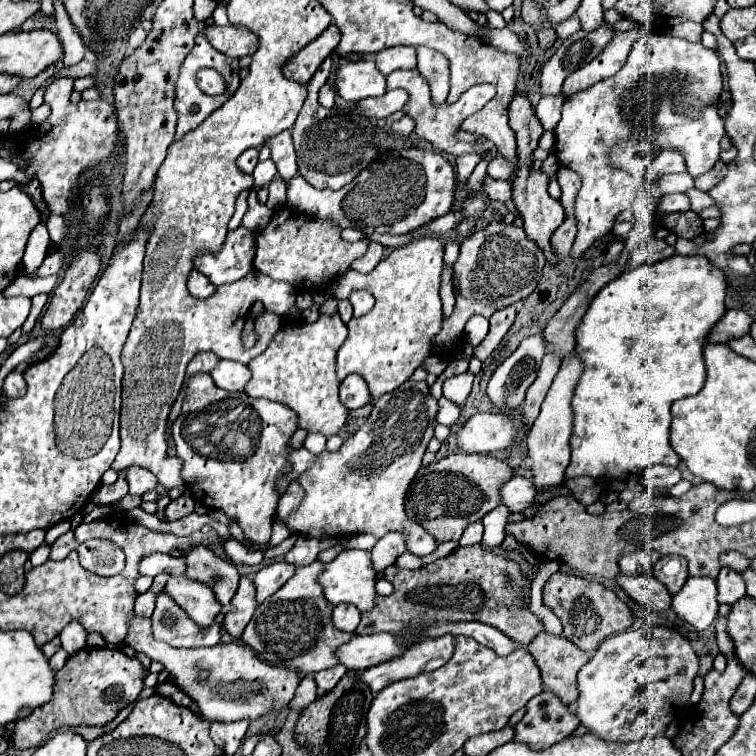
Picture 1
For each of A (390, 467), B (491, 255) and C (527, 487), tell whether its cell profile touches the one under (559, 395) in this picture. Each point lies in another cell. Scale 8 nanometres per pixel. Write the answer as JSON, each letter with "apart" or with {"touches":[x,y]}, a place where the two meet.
{"A":"apart","B":"apart","C":{"touches":[534,485]}}

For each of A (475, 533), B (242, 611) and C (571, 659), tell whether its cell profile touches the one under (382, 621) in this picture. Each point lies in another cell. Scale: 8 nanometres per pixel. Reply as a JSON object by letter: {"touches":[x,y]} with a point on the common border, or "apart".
{"A":{"touches":[470,545]},"B":"apart","C":{"touches":[534,637]}}

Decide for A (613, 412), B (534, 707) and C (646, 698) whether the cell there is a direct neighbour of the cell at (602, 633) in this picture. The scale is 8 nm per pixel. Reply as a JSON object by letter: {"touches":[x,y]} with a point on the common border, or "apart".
{"A":"apart","B":"apart","C":{"touches":[608,637]}}

